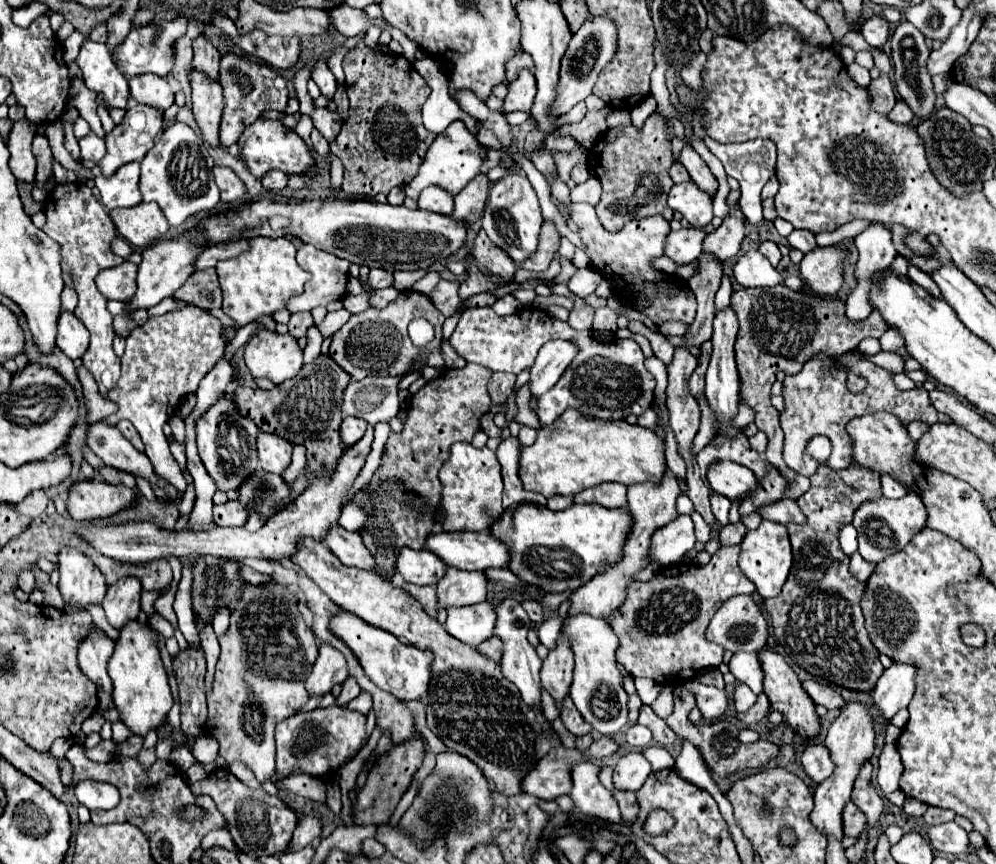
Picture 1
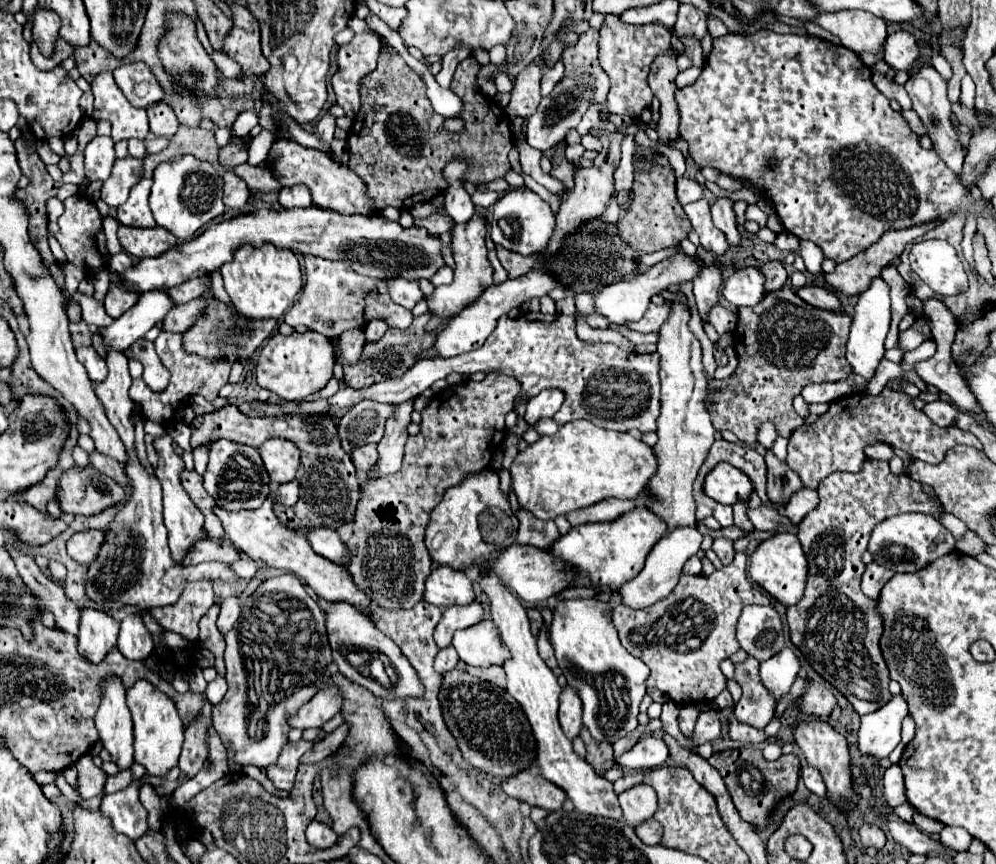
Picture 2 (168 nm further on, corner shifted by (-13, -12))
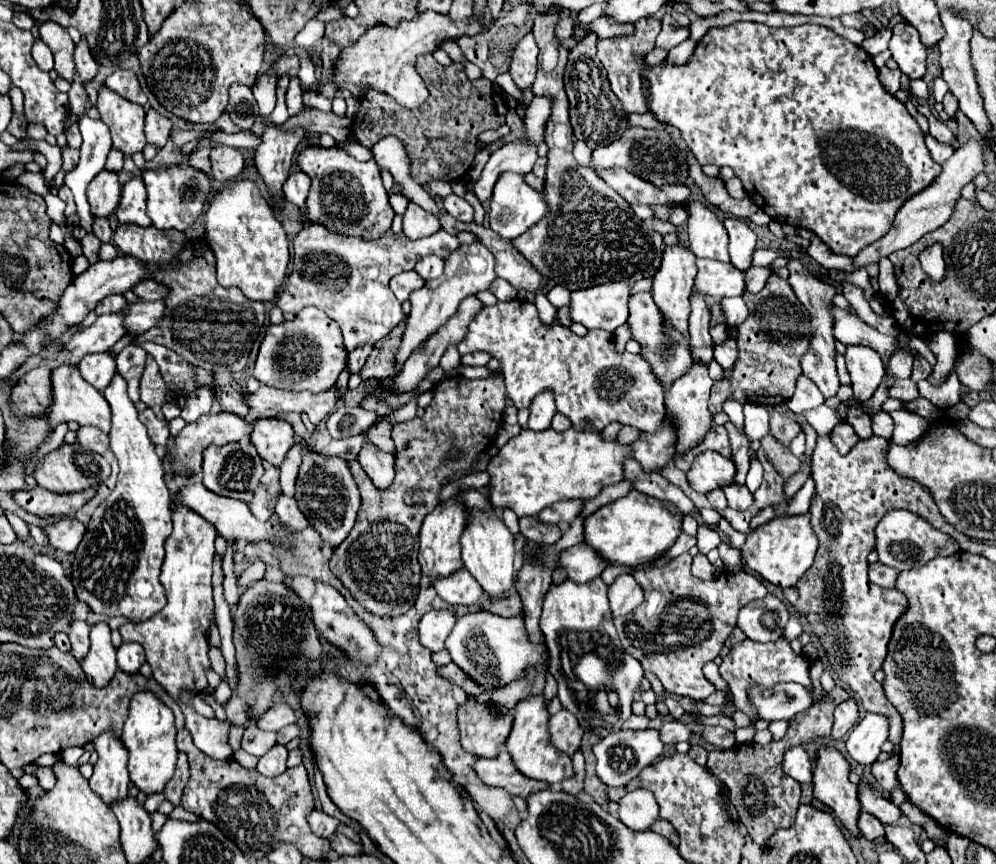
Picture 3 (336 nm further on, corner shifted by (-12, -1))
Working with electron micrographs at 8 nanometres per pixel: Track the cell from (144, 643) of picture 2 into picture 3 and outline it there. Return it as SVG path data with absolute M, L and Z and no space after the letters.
M121 644L121 648L117 650L117 670L125 672L125 674L137 674L139 668L145 662L145 652L141 648L141 644Z

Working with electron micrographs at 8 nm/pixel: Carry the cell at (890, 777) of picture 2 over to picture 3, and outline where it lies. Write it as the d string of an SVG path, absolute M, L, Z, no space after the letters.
M859 786L859 802L863 810L879 818L883 824L897 824L901 816L899 808L891 800L887 800L881 792L873 790L871 786Z

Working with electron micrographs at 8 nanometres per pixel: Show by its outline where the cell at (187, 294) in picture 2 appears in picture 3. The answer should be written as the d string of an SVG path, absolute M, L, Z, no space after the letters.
M151 278L141 280L141 284L135 284L131 290L141 300L163 300L163 296L167 294L167 288L163 284L155 284Z

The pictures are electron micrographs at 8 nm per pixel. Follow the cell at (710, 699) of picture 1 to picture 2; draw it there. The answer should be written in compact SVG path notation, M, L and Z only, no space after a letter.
M710 709L710 711L700 713L700 717L696 721L694 735L692 735L694 745L702 745L706 741L718 739L722 733L722 727L724 727L724 723L722 723L722 711L720 709Z

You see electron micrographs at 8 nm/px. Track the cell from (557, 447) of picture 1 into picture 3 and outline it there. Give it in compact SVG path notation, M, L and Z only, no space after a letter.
M553 428L543 432L521 430L521 434L511 438L487 466L491 476L489 502L495 508L511 508L517 518L537 516L537 520L547 524L559 524L561 520L573 522L583 502L571 498L593 498L601 488L621 482L623 460L627 456L631 456L631 446L621 446L615 440L603 442L597 432L587 434L575 432L573 428L561 434Z

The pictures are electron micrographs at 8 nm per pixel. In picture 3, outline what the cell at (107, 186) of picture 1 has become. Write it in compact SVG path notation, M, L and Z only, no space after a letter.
M135 176L133 180L129 180L123 186L123 194L121 194L121 202L117 208L117 220L119 224L137 224L137 226L151 226L151 220L145 212L145 200L147 200L147 192L145 192L145 184L141 180L141 176Z

